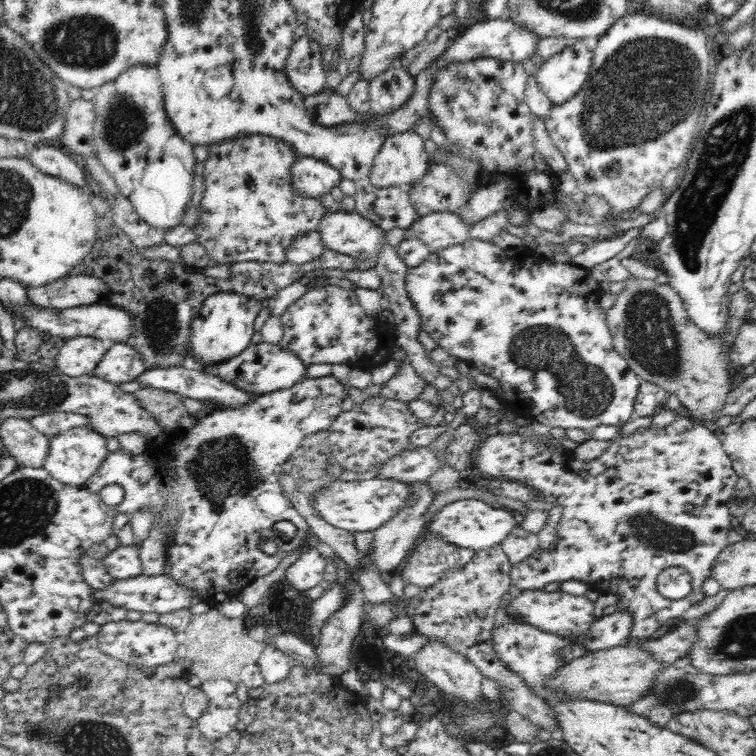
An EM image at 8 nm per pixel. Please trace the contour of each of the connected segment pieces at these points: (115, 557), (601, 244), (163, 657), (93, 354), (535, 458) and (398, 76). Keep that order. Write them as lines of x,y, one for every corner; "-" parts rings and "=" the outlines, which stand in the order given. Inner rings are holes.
120,545
100,562
114,579
126,580
142,575
142,562
134,545
=
625,228
625,233
618,237
611,237
597,241
593,238
593,243
588,245
585,250
582,250
579,255
571,258
570,263
576,266
590,269
600,262
609,261
618,252
622,252
630,240
634,240
641,233
642,228
=
142,620
107,622
99,628
97,639
99,648
104,654
126,664
154,669
177,660
178,645
175,630
160,622
146,623
=
95,336
65,339
59,347
55,365
71,377
86,375
102,360
109,344
=
681,415
673,424
666,426
666,428
658,429
650,426
648,429
642,430
636,434
614,438
611,441
611,446
596,460
592,462
582,462
574,457
571,453
571,446
567,444
566,451
562,455
557,457
556,454
551,453
550,450
545,449
543,446
531,441
530,439
515,434
509,431
506,434
499,433
496,436
484,436
484,440
480,440
478,448
474,450
475,458
472,466
480,469
486,476
492,478
498,478
500,480
516,481
520,484
524,484
537,492
538,498
542,498
548,495
554,495
558,500
558,504
562,505
562,516
558,521
556,527
557,542
556,548
545,552
545,550
536,550
535,554
512,566
512,570
509,574
511,578
511,584
514,591
520,592
522,590
542,590
553,588
559,583
565,580
580,580
584,584
587,584
592,594
609,593
612,592
618,595
617,610
628,611
632,613
634,617
634,626
630,630
630,636
634,638
648,640
658,628
668,627
672,622
680,620
684,610
688,610
693,604
698,604
704,600
705,594
702,591
702,584
706,582
706,579
712,574
712,568
714,568
717,557
725,550
731,543
730,532
735,526
736,521
731,516
729,511
729,498
737,492
737,482
739,481
739,474
732,465
733,460
729,457
729,454
725,452
721,441
718,438
718,433
712,426
703,425
698,423
693,418
687,415
-
681,566
685,568
690,574
692,579
693,589
688,596
679,598
678,600
670,600
664,598
657,590
657,576
666,568
=
400,65
388,68
369,82
369,103
377,115
390,114
414,94
415,77

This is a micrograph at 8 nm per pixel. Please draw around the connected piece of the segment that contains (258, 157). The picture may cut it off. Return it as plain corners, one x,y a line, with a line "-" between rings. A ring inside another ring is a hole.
248,134
218,144
210,144
208,158
200,165
205,190
200,206
191,212
189,223
208,255
218,263
238,261
275,262
286,264
286,249
300,235
318,231
326,209
318,199
304,199
292,188
290,167
300,154
282,139
268,135

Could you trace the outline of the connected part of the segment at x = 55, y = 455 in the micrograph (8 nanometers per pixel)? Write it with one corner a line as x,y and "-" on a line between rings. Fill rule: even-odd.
76,427
49,438
50,446
43,467
63,484
82,487
95,474
109,454
107,438
90,427

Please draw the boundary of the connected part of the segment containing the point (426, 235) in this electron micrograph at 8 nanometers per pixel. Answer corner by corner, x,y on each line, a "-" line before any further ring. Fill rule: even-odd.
431,212
419,217
417,222
410,226
413,235
405,238
416,237
424,242
430,251
436,252
467,241
470,227
461,220
459,212

